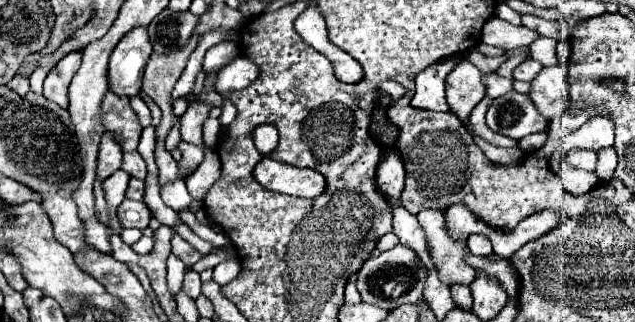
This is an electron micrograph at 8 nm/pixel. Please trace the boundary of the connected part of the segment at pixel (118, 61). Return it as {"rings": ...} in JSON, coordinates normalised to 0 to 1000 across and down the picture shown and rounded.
{"rings":[[[206,90],[178,152],[172,189],[172,270],[184,295],[209,301],[222,283],[225,214],[238,177],[231,90]]]}

